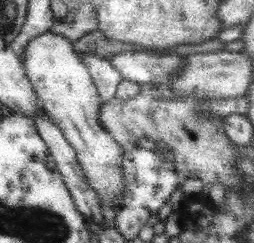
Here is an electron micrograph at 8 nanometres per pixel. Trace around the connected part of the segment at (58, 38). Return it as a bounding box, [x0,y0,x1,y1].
[22,31,125,217]

